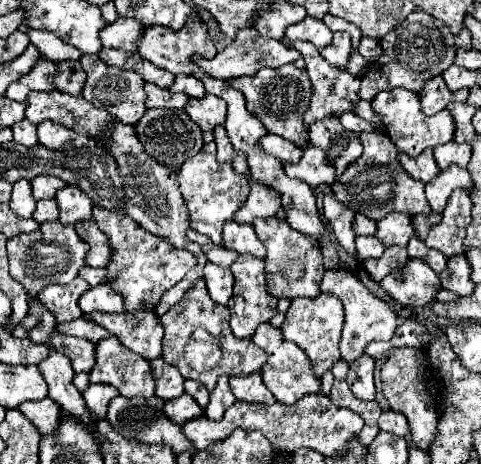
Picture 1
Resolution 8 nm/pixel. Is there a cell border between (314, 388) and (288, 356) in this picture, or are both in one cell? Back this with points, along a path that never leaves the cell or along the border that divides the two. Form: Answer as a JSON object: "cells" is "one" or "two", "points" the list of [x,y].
{"cells":"one","points":[[301,369]]}

